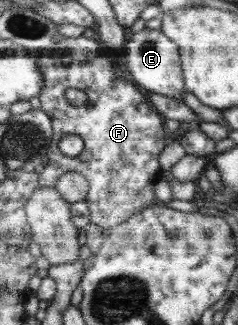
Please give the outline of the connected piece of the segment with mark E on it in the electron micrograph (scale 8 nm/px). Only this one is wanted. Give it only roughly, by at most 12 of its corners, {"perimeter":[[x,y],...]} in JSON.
{"perimeter":[[144,28],[124,43],[143,91],[183,101],[179,48]]}

